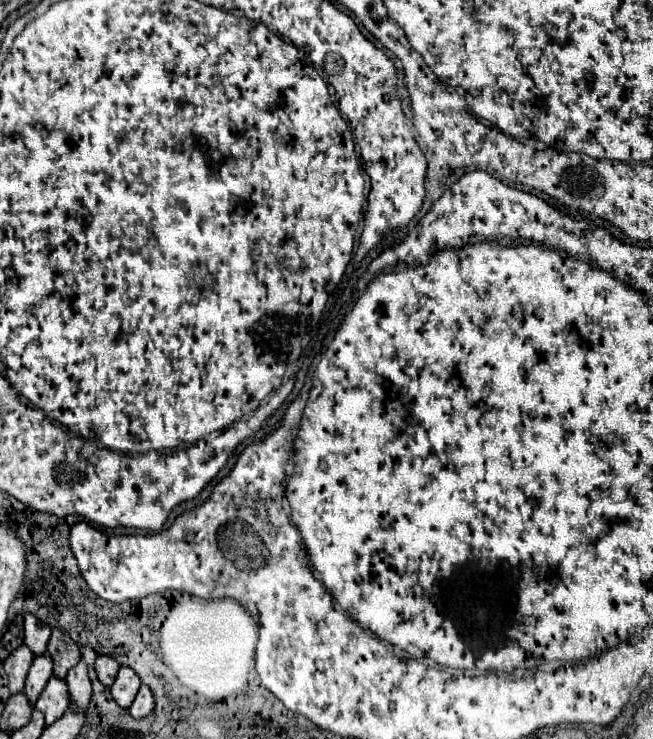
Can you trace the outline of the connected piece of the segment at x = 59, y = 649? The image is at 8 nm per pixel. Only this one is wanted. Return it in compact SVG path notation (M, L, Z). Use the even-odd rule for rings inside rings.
M53 628L47 652L53 660L53 676L61 680L67 676L69 668L73 668L81 660L81 652L77 644L69 636L65 636L65 632L61 632L59 628Z

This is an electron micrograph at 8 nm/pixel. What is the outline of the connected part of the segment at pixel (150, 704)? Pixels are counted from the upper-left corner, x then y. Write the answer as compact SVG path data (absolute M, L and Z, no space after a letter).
M141 686L139 688L139 694L137 698L133 700L133 704L129 706L129 714L133 718L145 718L153 712L155 708L155 700L153 700L153 692L147 688L147 686Z

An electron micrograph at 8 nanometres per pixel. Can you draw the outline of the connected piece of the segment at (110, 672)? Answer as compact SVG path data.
M99 656L95 660L95 672L97 672L97 678L101 684L105 686L111 686L115 676L117 676L117 670L119 670L119 664L111 658L111 656Z

